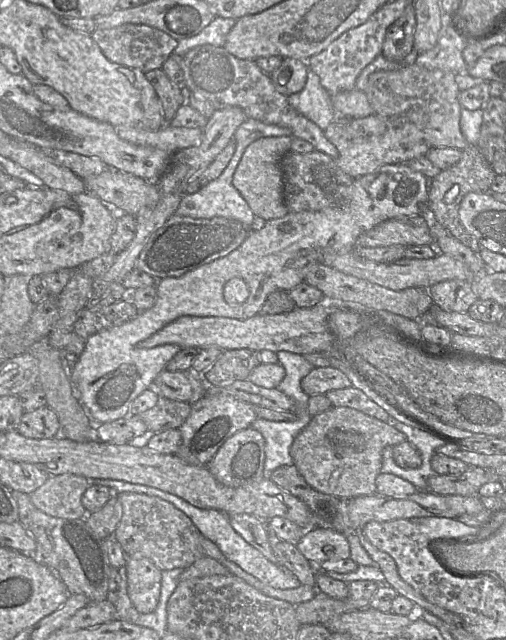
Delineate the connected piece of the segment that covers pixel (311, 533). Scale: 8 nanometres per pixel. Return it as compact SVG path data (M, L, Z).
M309 528L296 546L306 559L317 567L324 561L350 557L347 536L331 529Z

